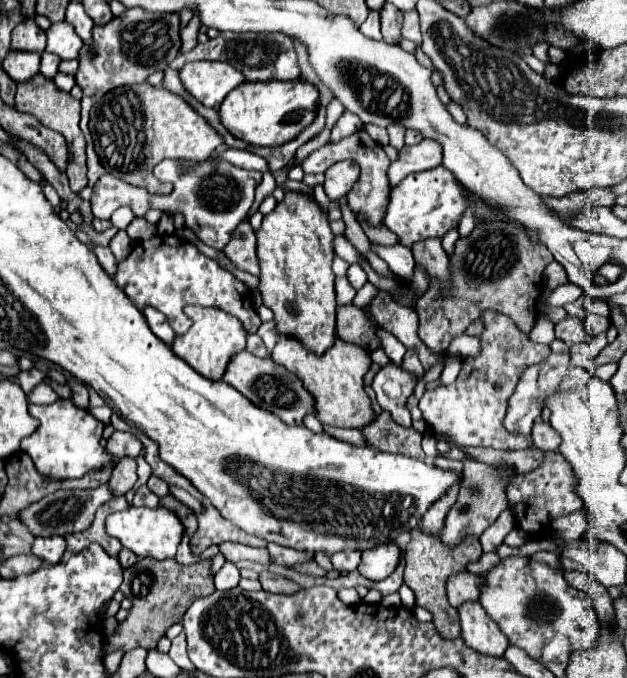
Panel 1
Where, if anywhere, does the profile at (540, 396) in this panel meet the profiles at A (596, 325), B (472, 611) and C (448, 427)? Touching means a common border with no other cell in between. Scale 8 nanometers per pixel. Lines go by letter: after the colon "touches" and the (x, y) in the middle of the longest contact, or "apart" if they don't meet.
A: apart
B: apart
C: touches (513, 393)

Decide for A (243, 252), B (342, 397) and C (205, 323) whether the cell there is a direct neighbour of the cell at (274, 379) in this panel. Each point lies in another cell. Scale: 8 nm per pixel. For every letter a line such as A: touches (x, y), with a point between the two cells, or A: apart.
A: apart
B: touches (296, 377)
C: touches (229, 361)

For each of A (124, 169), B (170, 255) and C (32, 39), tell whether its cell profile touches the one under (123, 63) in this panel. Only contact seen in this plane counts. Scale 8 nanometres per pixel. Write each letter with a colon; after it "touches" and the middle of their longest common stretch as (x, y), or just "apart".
A: touches (121, 86)
B: apart
C: apart

